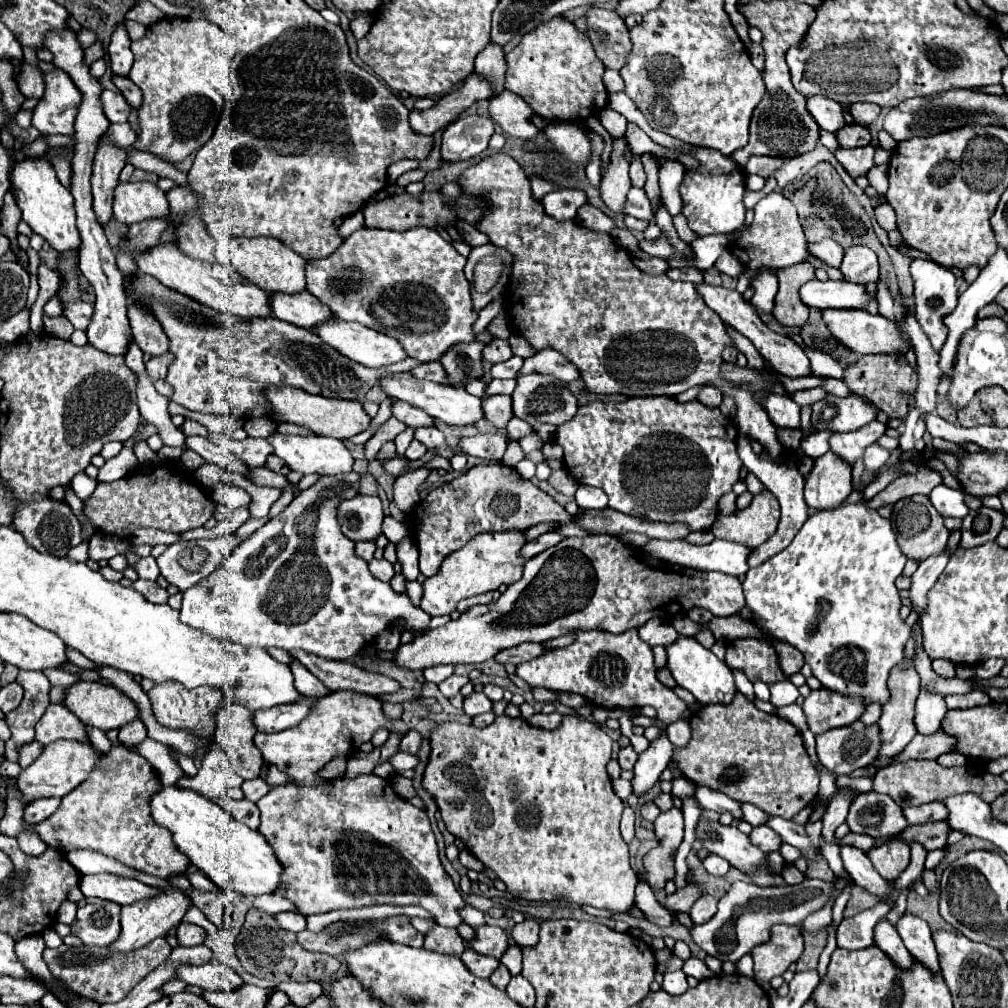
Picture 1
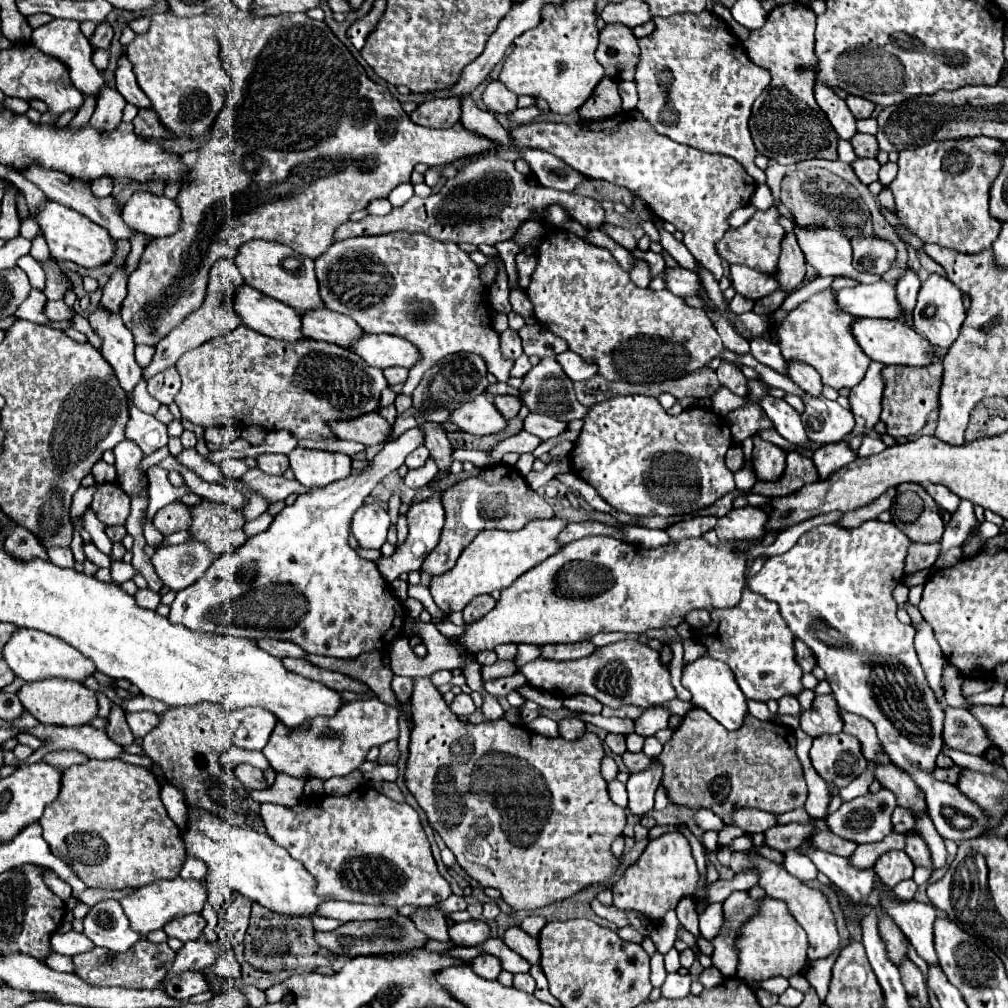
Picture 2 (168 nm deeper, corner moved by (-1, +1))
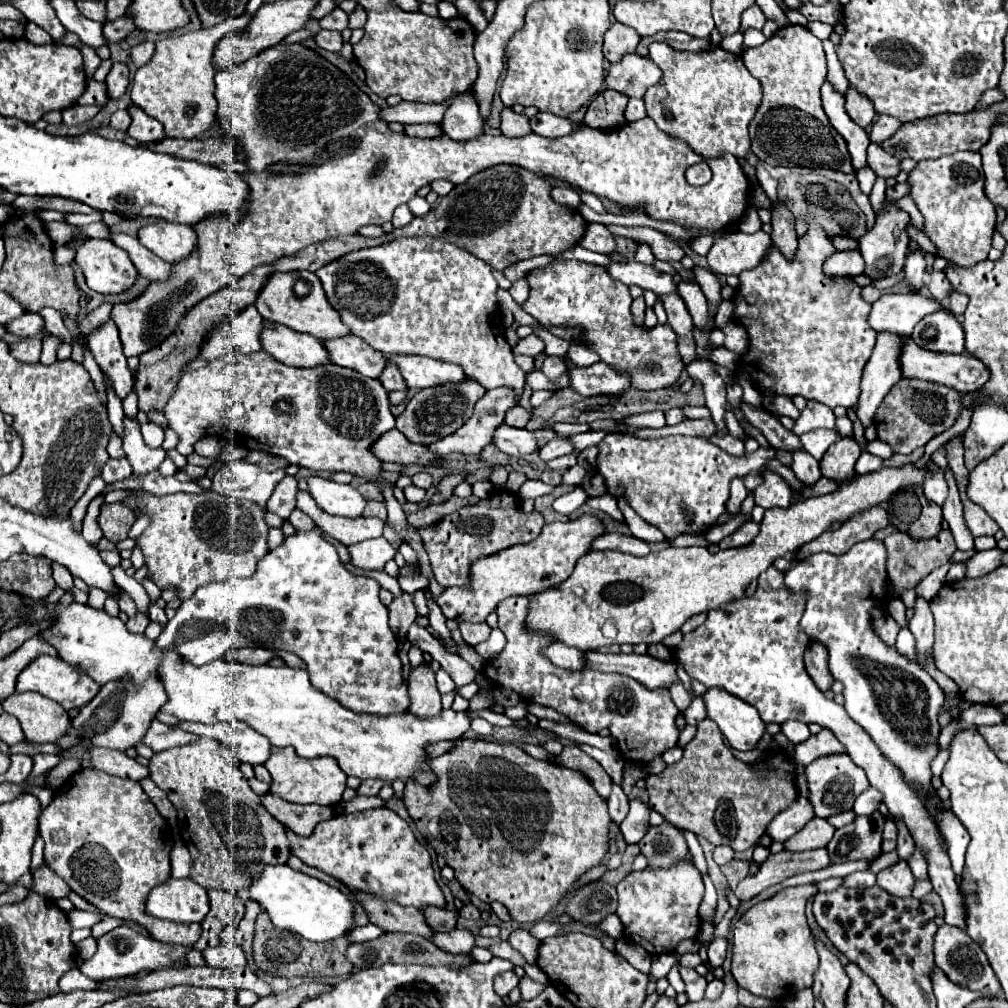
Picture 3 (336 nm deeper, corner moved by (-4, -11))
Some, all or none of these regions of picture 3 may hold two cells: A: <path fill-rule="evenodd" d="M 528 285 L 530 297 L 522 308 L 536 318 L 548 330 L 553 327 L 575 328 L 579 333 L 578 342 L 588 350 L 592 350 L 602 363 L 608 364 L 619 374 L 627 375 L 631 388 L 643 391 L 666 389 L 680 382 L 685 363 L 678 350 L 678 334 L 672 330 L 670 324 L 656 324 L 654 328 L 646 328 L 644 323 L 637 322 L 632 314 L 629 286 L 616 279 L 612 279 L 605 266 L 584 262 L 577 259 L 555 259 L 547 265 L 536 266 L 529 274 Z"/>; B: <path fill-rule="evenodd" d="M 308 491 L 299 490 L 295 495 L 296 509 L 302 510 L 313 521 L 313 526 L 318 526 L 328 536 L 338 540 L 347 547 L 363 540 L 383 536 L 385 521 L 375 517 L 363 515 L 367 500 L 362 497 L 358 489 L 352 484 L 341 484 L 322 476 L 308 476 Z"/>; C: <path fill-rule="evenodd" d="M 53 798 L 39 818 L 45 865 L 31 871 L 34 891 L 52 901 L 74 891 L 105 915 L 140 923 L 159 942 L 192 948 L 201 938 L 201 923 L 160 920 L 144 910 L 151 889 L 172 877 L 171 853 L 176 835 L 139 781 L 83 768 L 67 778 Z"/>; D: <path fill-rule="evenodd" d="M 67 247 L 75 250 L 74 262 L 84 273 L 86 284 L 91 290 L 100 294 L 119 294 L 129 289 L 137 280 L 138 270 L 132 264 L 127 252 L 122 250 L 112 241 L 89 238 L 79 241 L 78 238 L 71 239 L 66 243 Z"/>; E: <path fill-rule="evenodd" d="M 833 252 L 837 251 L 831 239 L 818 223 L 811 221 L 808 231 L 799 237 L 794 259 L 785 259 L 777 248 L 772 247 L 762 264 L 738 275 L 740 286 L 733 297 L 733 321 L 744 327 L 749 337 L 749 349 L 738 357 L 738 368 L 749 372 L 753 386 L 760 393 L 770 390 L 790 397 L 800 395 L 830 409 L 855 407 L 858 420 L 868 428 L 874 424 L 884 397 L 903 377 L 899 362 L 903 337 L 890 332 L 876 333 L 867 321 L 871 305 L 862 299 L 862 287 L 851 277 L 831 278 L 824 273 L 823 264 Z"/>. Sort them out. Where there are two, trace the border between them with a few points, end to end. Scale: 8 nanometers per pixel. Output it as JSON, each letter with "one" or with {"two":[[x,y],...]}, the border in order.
{"A":"one","B":{"two":[[308,491],[315,503],[329,514],[346,515],[350,518],[362,515]]},"C":{"two":[[45,865],[59,877],[71,890]]},"D":"one","E":{"two":[[878,333],[871,355],[863,368],[860,378],[860,392],[854,404],[855,406]]}}

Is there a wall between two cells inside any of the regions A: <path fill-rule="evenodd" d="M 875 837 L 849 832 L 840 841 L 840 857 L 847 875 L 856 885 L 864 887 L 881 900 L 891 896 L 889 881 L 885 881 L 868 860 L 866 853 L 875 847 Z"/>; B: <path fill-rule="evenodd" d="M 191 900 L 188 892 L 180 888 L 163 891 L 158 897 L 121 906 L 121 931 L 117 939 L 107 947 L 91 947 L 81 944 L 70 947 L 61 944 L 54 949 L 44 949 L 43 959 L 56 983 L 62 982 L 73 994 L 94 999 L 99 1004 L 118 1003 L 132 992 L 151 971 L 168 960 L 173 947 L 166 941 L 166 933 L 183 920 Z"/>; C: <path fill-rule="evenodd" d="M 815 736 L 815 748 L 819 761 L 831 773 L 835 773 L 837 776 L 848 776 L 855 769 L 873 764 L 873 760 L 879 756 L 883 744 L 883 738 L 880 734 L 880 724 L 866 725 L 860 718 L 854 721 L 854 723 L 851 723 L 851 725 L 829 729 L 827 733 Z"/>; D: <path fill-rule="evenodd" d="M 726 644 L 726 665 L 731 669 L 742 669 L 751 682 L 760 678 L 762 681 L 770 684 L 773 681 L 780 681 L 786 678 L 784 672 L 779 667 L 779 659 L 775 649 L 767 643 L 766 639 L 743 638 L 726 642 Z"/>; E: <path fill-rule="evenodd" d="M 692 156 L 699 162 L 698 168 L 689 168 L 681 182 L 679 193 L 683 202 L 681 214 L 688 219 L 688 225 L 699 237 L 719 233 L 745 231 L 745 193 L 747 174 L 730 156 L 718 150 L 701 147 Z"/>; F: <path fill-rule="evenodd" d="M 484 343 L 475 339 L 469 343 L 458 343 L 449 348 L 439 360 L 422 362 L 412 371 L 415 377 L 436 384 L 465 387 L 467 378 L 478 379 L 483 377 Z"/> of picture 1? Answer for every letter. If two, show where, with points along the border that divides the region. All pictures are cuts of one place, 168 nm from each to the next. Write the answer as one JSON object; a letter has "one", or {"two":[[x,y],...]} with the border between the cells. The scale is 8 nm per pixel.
{"A":{"two":[[840,843],[854,844],[865,854]]},"B":{"two":[[164,936],[159,936],[134,951],[114,952],[110,951],[107,947]]},"C":"one","D":"one","E":"one","F":{"two":[[439,360],[447,373],[447,382]]}}

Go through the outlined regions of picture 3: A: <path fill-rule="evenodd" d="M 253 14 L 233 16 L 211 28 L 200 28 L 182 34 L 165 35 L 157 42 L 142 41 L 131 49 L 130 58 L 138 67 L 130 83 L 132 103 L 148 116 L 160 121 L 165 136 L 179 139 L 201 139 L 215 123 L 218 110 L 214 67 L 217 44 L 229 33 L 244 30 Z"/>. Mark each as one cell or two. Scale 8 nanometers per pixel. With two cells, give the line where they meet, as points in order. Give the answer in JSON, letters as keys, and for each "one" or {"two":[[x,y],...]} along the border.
{"A":{"two":[[155,43],[151,57],[138,67]]}}

